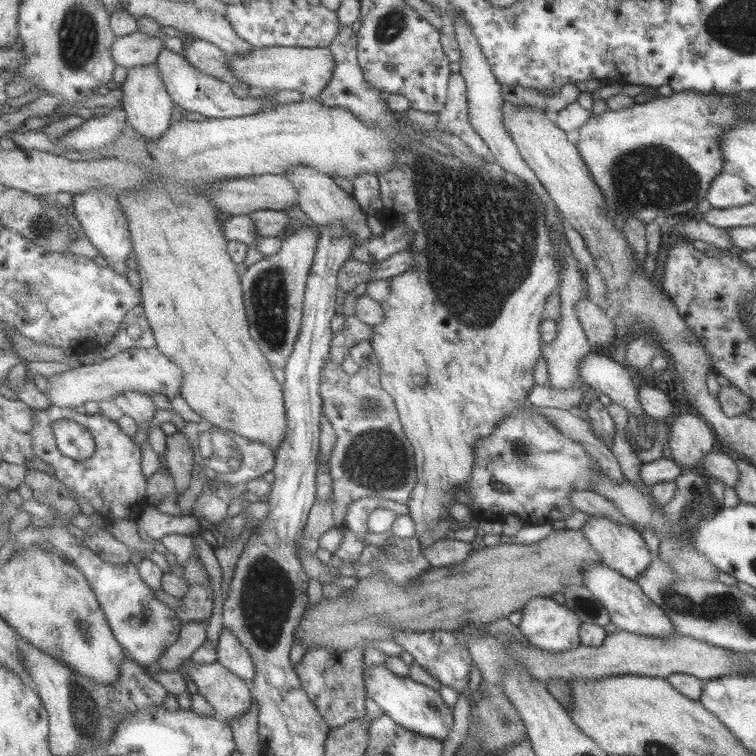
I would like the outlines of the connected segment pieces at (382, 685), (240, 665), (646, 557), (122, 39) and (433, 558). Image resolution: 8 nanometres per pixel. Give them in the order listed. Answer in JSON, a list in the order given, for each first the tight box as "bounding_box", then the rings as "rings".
[{"bounding_box":[364,663,453,741],"rings":[[[384,663],[369,665],[365,669],[364,680],[368,698],[375,700],[383,708],[384,714],[391,716],[400,726],[416,734],[444,741],[453,730],[453,710],[441,698],[439,690],[419,684],[409,677],[398,676]]]},{"bounding_box":[216,626,256,684],"rings":[[[227,626],[221,629],[216,652],[217,660],[223,666],[235,672],[239,678],[247,680],[249,684],[253,684],[256,677],[256,666],[251,652],[241,642],[241,638],[233,634],[233,630],[229,630]]]},{"bounding_box":[579,515,651,581],"rings":[[[589,515],[589,518],[579,530],[583,532],[587,542],[590,542],[599,556],[598,562],[611,567],[611,570],[619,571],[619,574],[622,574],[625,578],[634,581],[651,563],[651,552],[647,549],[640,531],[633,529],[633,527],[619,525],[619,523],[599,515]]]},{"bounding_box":[111,30,165,69],"rings":[[[137,30],[133,34],[118,36],[115,44],[111,46],[111,53],[117,66],[130,69],[133,66],[155,64],[165,47],[165,41],[161,37]]]},{"bounding_box":[422,538,475,567],"rings":[[[444,538],[429,547],[422,547],[422,554],[432,567],[445,567],[465,562],[475,546],[471,542]]]}]

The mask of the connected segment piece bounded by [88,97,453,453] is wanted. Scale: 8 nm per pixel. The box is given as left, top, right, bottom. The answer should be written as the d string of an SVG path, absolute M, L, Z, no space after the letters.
M304 97L301 101L298 102L292 102L287 104L279 104L273 108L273 110L267 110L267 112L259 112L259 114L249 114L249 116L237 116L237 118L206 118L203 121L191 121L187 118L182 118L179 121L174 121L173 124L171 124L171 128L161 136L161 138L157 138L157 140L147 140L147 138L143 138L141 134L137 134L137 130L127 122L125 124L125 128L123 128L123 132L119 134L119 138L115 140L115 142L111 142L111 144L107 144L107 147L104 150L97 150L95 153L91 153L88 156L89 157L99 157L99 158L107 158L107 159L119 159L119 161L127 161L127 163L133 163L134 165L145 165L145 167L149 167L151 170L155 170L157 174L159 174L159 182L153 182L151 186L147 186L147 188L141 188L141 190L133 190L133 192L127 192L126 194L123 194L123 196L119 196L119 201L121 201L121 207L124 208L124 213L128 216L128 219L130 220L130 230L132 233L132 239L134 240L134 254L137 261L137 271L141 277L142 281L142 294L143 294L143 306L146 308L146 315L149 319L149 322L152 324L154 335L156 336L156 341L158 344L159 350L161 350L162 354L165 354L172 362L175 362L179 367L181 367L181 370L183 370L183 378L185 380L183 381L183 388L182 388L182 398L186 400L186 402L189 404L189 406L192 408L192 410L195 412L195 415L199 415L202 420L207 422L208 424L211 424L216 429L219 429L221 431L226 431L228 433L237 433L241 436L245 436L245 438L251 438L251 440L259 440L259 442L263 442L263 444L267 444L267 446L271 446L273 450L277 453L277 450L279 450L279 446L281 446L281 442L285 441L285 434L287 434L287 428L289 428L289 422L287 422L287 407L285 406L285 393L284 393L284 385L279 384L279 380L275 378L275 374L273 374L273 368L271 368L272 363L270 362L270 359L263 353L262 347L259 346L259 343L252 337L251 331L250 331L250 320L247 316L246 311L246 304L244 303L244 293L242 288L242 276L239 275L238 272L238 265L232 260L232 257L230 256L230 252L228 250L228 242L229 240L226 238L226 235L224 234L224 222L221 222L219 220L219 216L217 214L220 213L220 211L217 209L217 206L215 206L215 202L209 198L209 194L207 194L207 191L209 191L209 187L215 183L215 181L221 181L221 179L229 179L229 178L239 178L239 177L246 177L246 176L253 176L253 175L264 175L264 174L277 174L277 175L283 175L291 169L291 167L299 167L301 165L307 165L307 167L313 167L319 171L323 171L325 174L329 174L331 176L344 176L350 181L354 181L359 175L362 175L363 173L371 173L374 175L379 175L379 173L383 173L385 171L389 171L395 163L397 163L397 159L399 159L399 151L401 149L405 148L405 143L409 141L409 137L413 137L413 139L417 139L417 141L422 142L422 135L430 135L435 137L437 140L441 141L444 140L445 133L453 133L449 132L449 130L445 130L445 124L443 122L439 121L439 118L437 117L437 128L436 130L425 130L423 127L418 127L413 120L410 120L405 114L403 114L403 119L398 119L397 122L395 122L395 126L393 128L379 128L379 126L367 126L363 120L359 120L359 116L355 116L353 112L349 110L345 110L345 108L329 108L327 104L323 104L322 101L319 99L312 99L308 97Z

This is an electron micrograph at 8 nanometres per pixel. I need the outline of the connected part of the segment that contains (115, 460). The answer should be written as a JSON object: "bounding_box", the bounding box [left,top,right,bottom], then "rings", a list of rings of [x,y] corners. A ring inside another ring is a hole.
{"bounding_box":[33,405,151,521],"rings":[[[51,405],[47,409],[35,409],[33,413],[33,446],[38,460],[42,460],[53,469],[56,477],[68,486],[74,495],[81,495],[106,521],[127,518],[139,518],[145,508],[151,506],[147,499],[147,475],[143,473],[142,444],[137,445],[133,437],[127,436],[116,421],[108,419],[100,412],[83,414],[71,407]],[[57,418],[75,420],[87,427],[97,443],[97,452],[87,460],[75,460],[65,456],[54,434],[52,422]]]}

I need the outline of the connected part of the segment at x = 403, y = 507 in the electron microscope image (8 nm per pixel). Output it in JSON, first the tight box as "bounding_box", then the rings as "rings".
{"bounding_box":[345,497,411,541],"rings":[[[370,497],[357,501],[349,507],[349,512],[345,516],[345,525],[353,530],[362,541],[365,540],[363,536],[370,532],[368,522],[371,513],[379,507],[391,509],[397,515],[410,514],[411,512],[408,504],[400,504],[393,500],[386,500],[385,498]]]}

